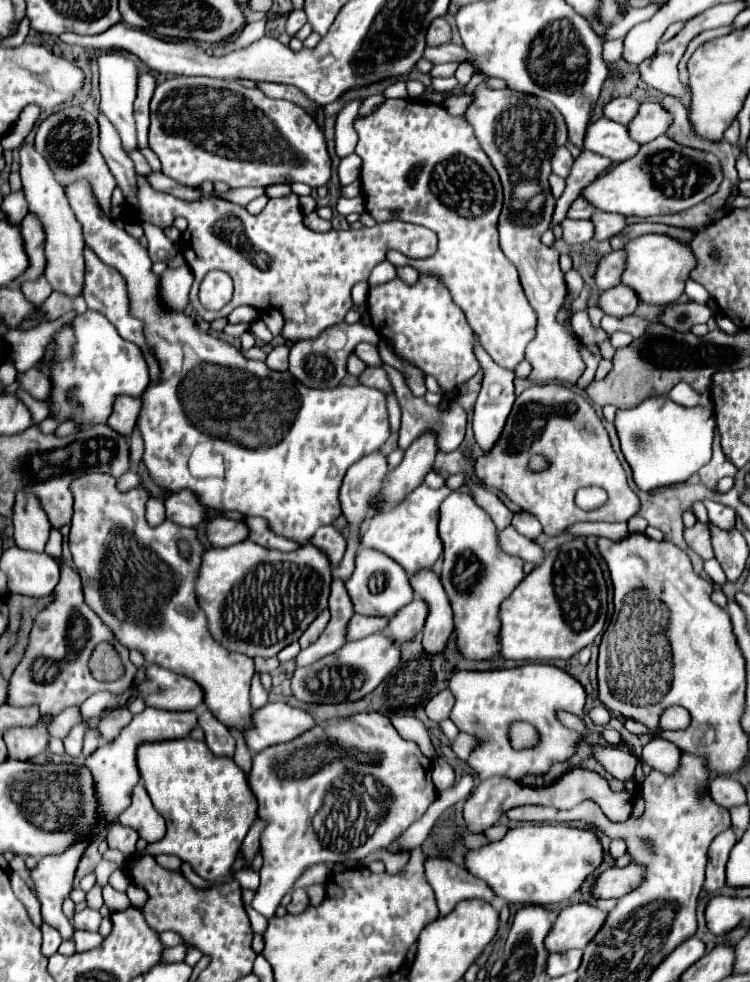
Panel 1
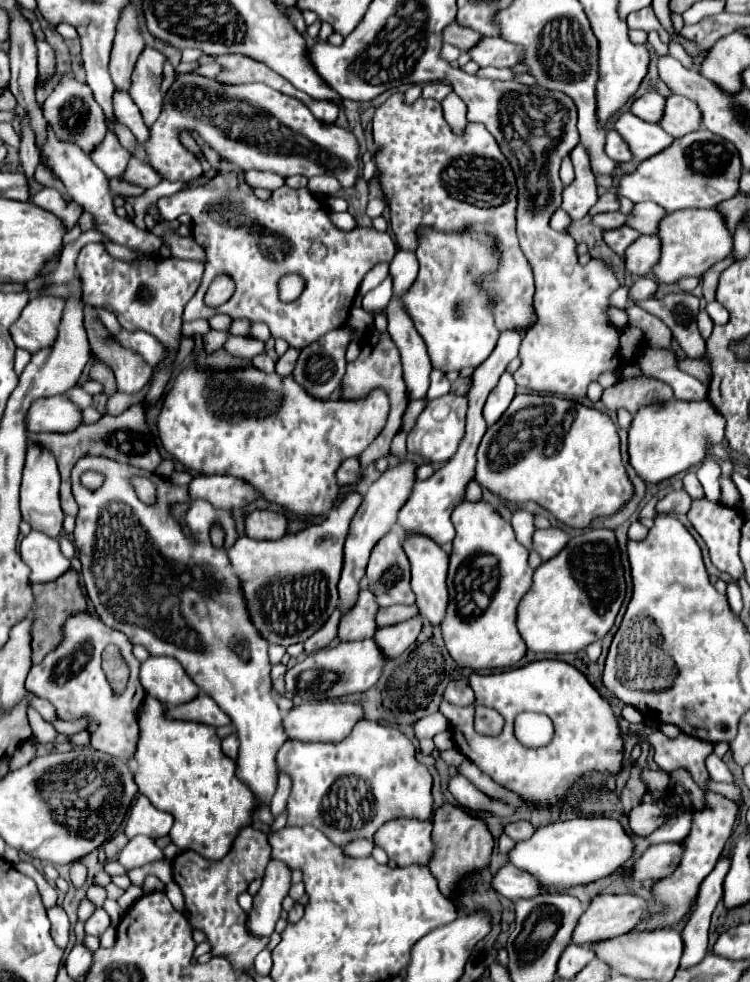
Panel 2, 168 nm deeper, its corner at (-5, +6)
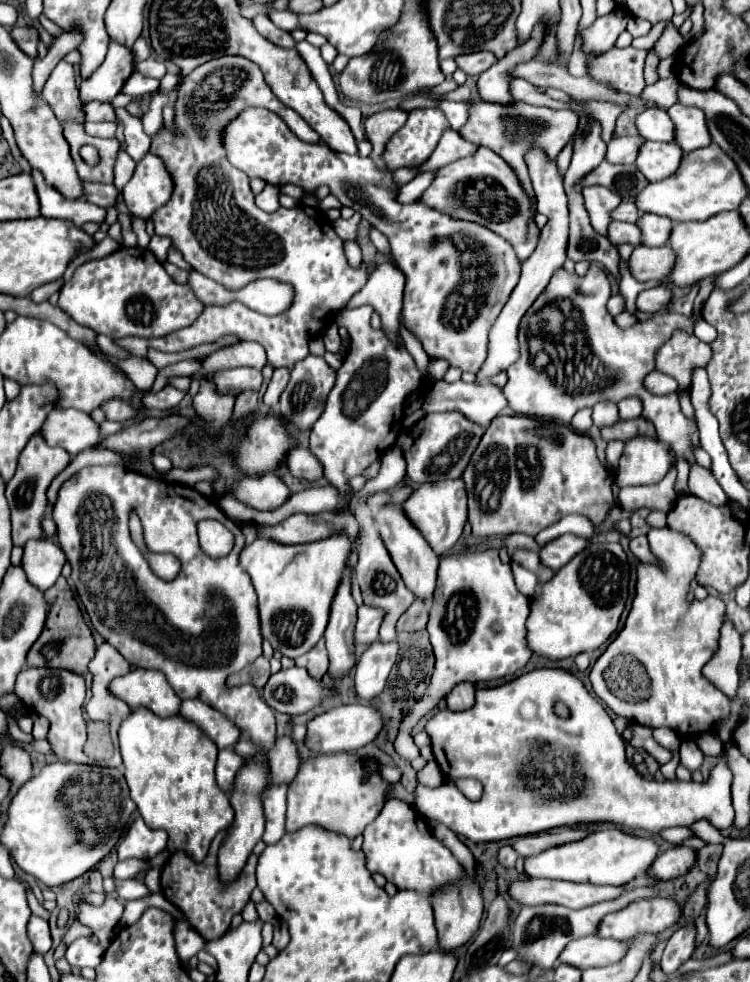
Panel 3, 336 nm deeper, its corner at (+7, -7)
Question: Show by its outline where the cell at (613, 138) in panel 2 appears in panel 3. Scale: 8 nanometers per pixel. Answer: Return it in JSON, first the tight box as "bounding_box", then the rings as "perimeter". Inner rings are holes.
{"bounding_box":[606,136,644,164],"perimeter":[[[622,136],[622,138],[614,138],[608,144],[608,154],[606,160],[610,164],[634,164],[636,154],[640,150],[640,146],[644,144],[644,136]]]}

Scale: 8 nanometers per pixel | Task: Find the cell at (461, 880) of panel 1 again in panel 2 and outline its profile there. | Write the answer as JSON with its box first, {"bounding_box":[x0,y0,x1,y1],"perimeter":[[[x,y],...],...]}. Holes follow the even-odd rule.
{"bounding_box":[490,865,544,901],"perimeter":[[[504,865],[496,871],[496,875],[490,879],[490,889],[494,889],[498,895],[514,901],[520,897],[536,897],[544,889],[532,881],[532,877],[512,865]]]}

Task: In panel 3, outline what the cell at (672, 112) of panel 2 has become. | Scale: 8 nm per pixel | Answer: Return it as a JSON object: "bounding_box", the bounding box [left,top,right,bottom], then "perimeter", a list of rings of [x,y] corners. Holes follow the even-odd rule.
{"bounding_box":[668,104,712,152],"perimeter":[[[674,104],[668,114],[676,124],[676,142],[684,152],[692,152],[712,142],[712,136],[708,134],[706,114],[700,108]]]}

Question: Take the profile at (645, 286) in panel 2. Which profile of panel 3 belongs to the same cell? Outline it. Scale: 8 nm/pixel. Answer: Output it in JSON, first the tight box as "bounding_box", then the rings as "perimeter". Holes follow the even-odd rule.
{"bounding_box":[638,284,672,314],"perimeter":[[[658,284],[650,290],[644,290],[640,296],[638,296],[638,310],[640,312],[648,312],[648,314],[654,314],[654,312],[660,312],[664,310],[672,300],[672,290],[668,288],[668,284]]]}

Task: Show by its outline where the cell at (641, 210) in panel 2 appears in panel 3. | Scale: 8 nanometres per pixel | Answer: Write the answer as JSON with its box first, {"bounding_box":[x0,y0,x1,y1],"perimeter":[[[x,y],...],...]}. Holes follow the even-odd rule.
{"bounding_box":[638,214,672,246],"perimeter":[[[644,214],[638,220],[638,228],[642,230],[644,246],[664,246],[668,242],[668,234],[672,232],[672,220],[658,214]]]}

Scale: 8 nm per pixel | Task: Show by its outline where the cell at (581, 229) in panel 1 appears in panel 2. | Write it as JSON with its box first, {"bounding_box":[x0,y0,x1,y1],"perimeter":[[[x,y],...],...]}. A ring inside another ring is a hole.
{"bounding_box":[592,211,626,229],"perimeter":[[[614,211],[614,213],[598,213],[598,215],[592,215],[592,225],[596,225],[598,229],[618,229],[622,227],[626,221],[626,215],[622,215],[620,211]]]}

